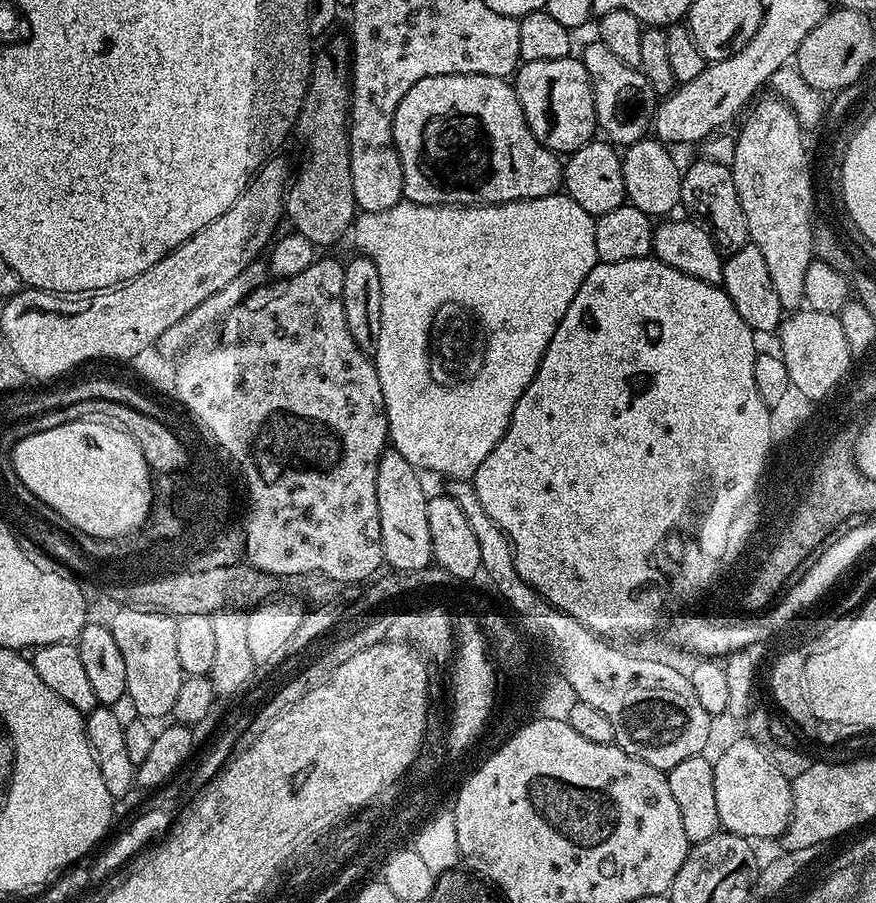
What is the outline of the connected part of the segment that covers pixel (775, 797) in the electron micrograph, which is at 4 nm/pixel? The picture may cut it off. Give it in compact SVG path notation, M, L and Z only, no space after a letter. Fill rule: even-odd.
M738 738L726 751L715 757L712 769L714 798L718 801L718 818L723 831L733 832L735 836L755 838L757 841L768 840L771 836L783 837L792 821L792 785L761 745L751 738Z

